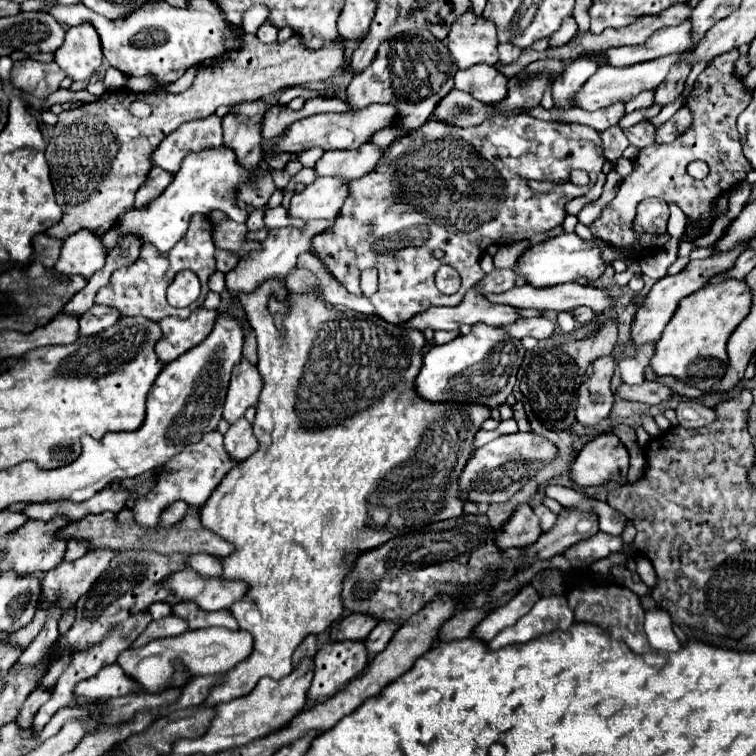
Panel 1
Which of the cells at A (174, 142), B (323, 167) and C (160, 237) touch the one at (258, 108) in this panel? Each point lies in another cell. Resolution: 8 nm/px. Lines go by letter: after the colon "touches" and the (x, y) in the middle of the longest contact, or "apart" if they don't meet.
A: touches (222, 131)
B: apart
C: touches (238, 161)

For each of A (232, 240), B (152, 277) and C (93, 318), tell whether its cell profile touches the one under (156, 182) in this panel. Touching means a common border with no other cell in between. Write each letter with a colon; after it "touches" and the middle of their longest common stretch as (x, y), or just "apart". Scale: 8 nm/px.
A: apart
B: apart
C: apart

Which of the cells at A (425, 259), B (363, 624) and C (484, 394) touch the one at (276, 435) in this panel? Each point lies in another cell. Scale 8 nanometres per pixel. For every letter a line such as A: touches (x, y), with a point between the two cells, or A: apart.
A: touches (387, 320)
B: touches (336, 622)
C: touches (442, 401)

